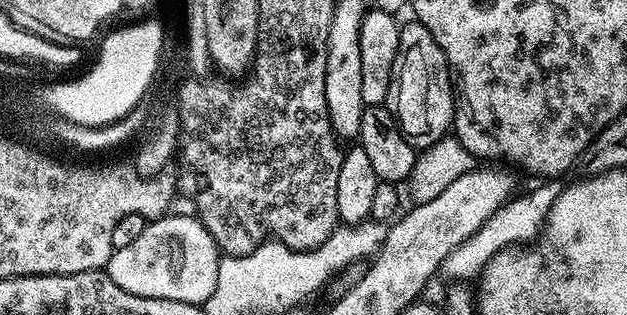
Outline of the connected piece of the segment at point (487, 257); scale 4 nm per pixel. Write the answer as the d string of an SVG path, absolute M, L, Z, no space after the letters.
M548 178L543 182L545 184L540 184L537 188L530 189L529 192L522 193L521 191L515 195L504 207L497 210L474 235L466 238L462 246L450 250L450 254L446 254L442 262L439 275L450 276L452 277L450 279L462 282L472 282L468 281L472 279L475 281L500 253L535 241L545 231L548 216L562 195L562 188L556 185L555 179Z

